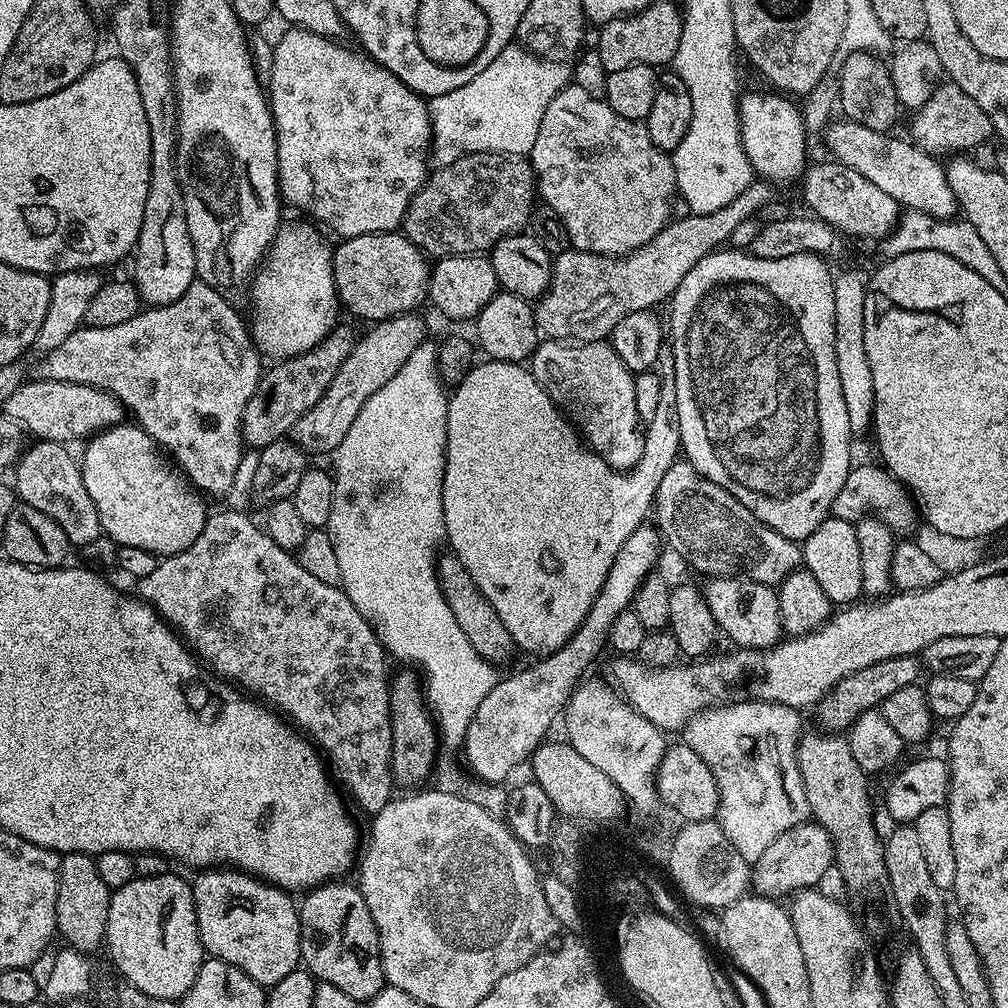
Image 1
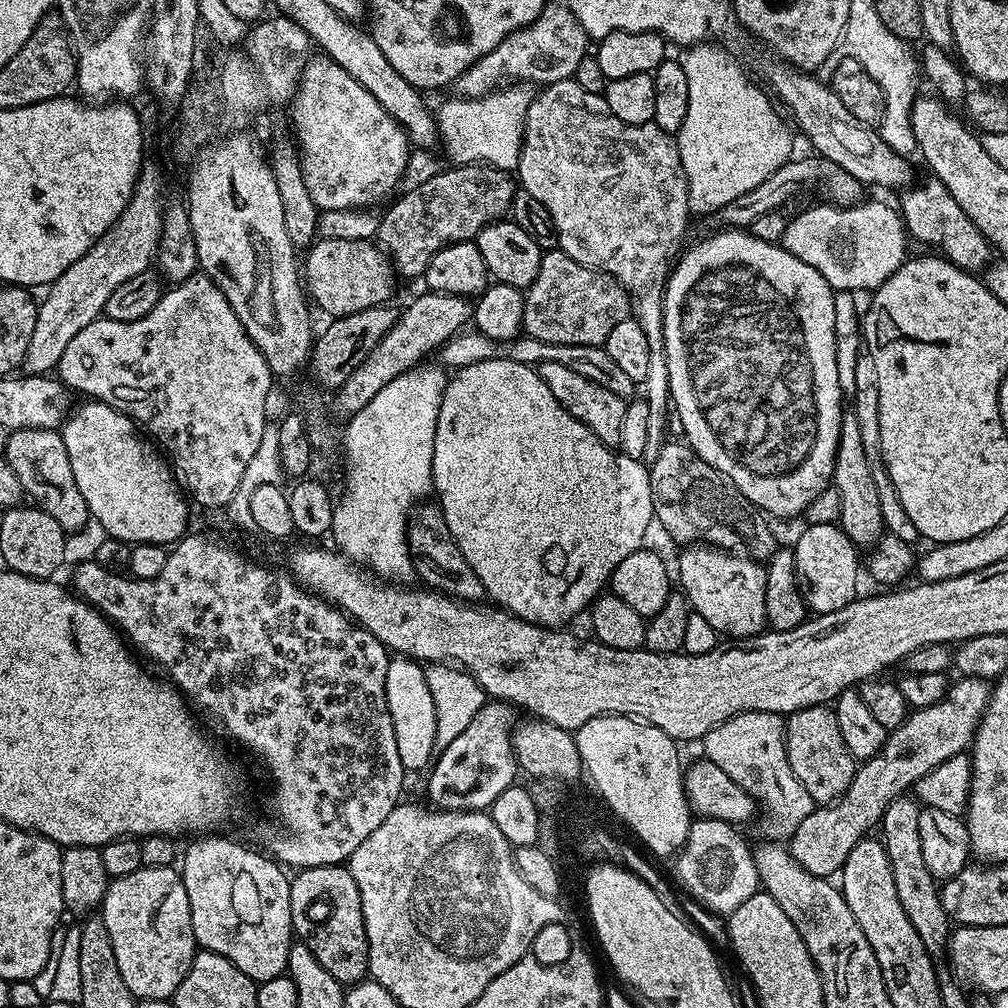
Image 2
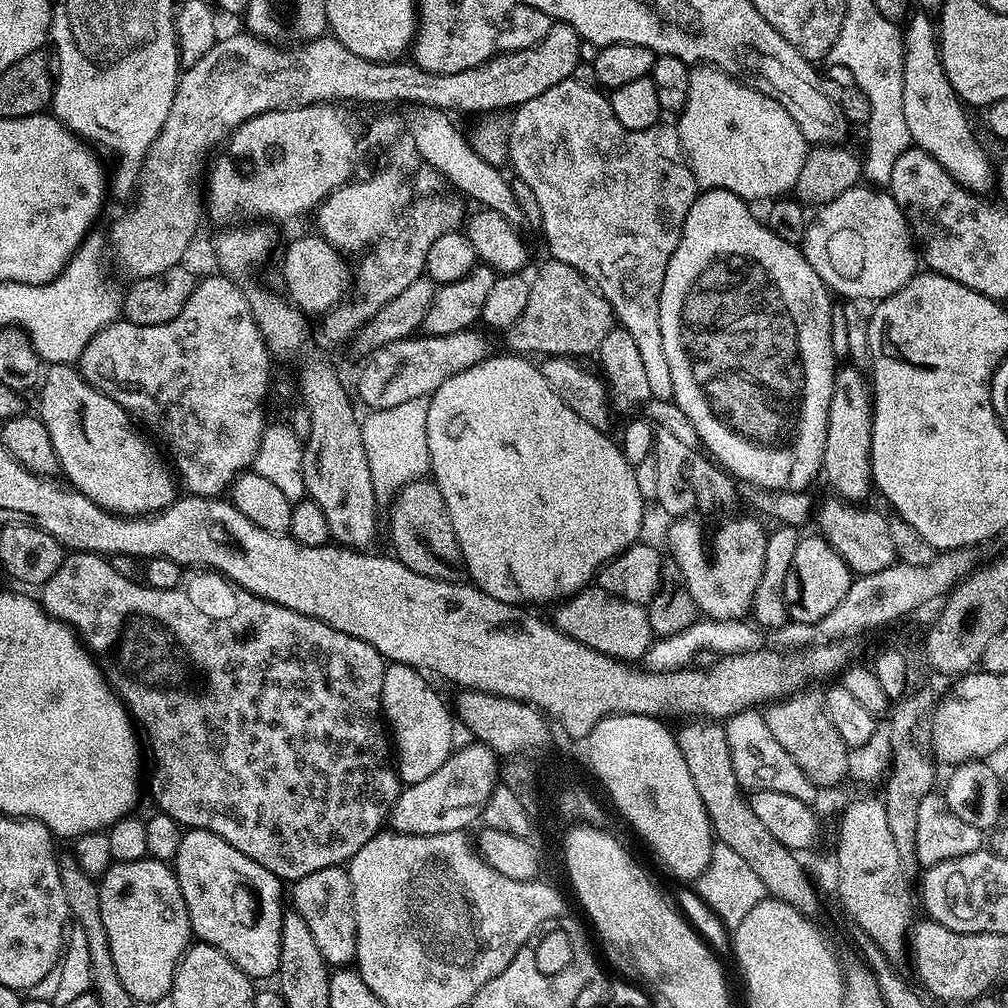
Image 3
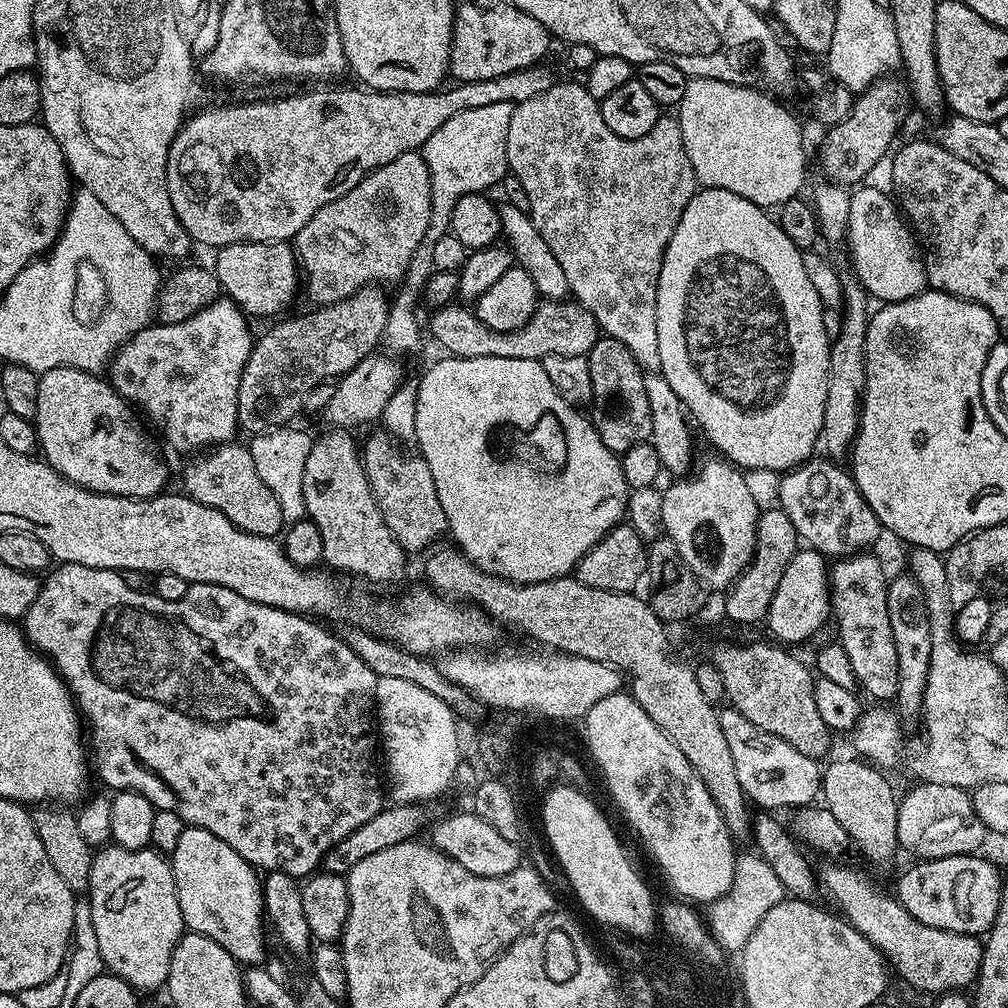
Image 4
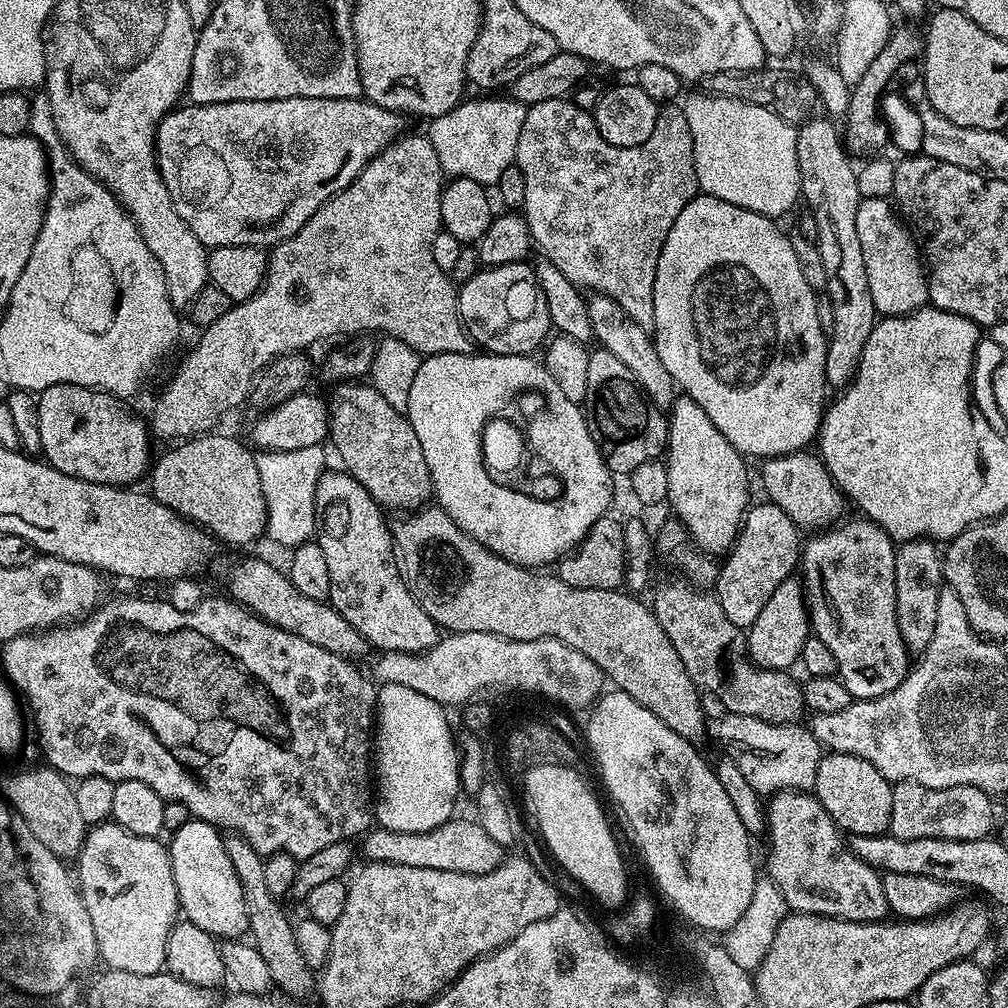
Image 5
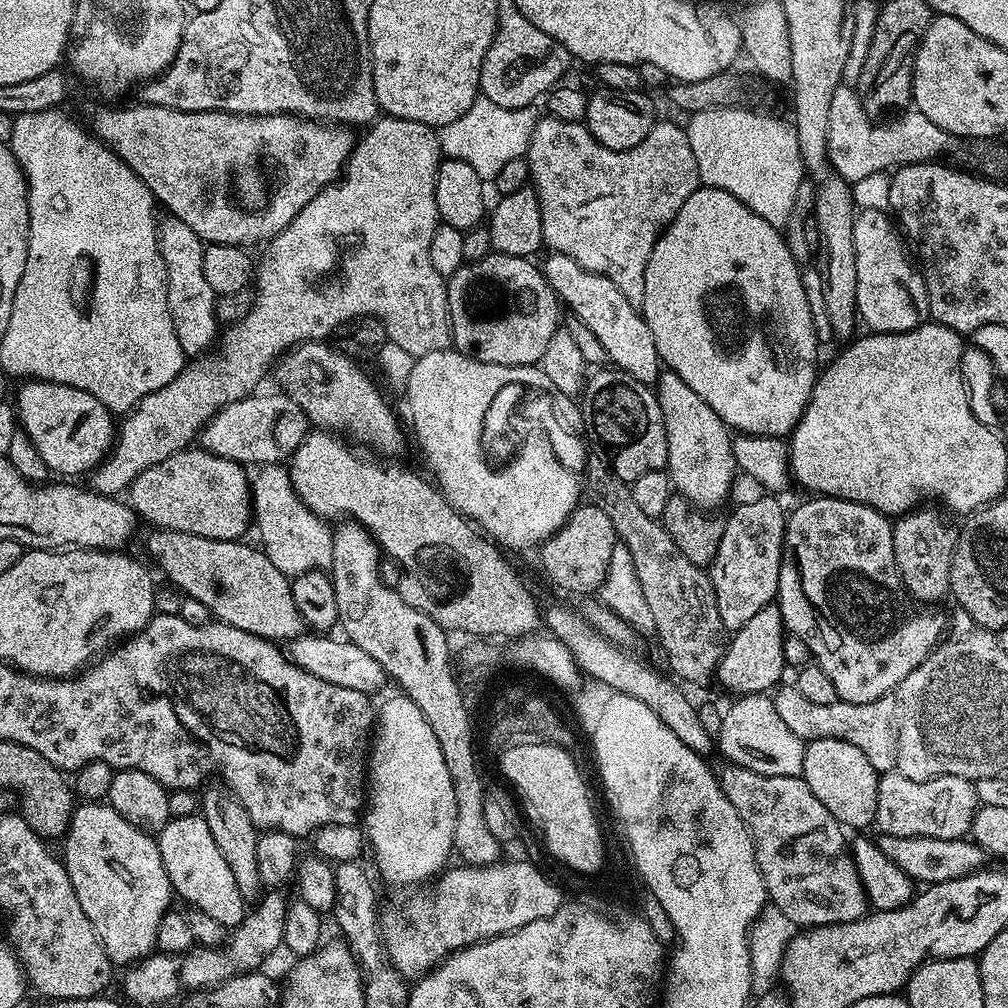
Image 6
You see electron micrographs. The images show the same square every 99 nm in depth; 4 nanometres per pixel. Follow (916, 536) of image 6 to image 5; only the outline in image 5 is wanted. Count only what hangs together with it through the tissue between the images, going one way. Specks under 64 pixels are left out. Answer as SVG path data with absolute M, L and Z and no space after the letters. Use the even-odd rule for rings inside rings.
M927 538L903 541L896 549L896 561L894 562L894 594L896 595L896 621L898 622L898 634L902 634L902 642L908 647L909 653L923 654L926 646L930 646L930 638L934 638L934 621L938 618L938 594L942 587L942 552L933 541Z

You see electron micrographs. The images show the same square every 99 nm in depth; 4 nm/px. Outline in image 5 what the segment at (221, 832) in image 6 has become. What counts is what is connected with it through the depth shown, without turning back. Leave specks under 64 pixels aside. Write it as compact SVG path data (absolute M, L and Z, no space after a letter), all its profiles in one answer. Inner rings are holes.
M228 834L224 836L224 845L226 846L226 855L230 858L230 862L234 865L234 874L238 874L238 882L242 882L242 898L246 898L246 918L248 919L248 932L250 933L251 943L256 945L258 954L262 954L262 959L265 960L266 966L270 966L270 978L272 979L273 985L276 985L281 991L284 991L289 997L301 998L300 996L308 995L311 990L314 990L314 972L313 969L306 966L306 958L302 958L302 954L298 954L298 942L296 941L296 930L293 921L288 921L286 913L280 909L281 901L277 897L270 894L270 889L266 887L266 866L264 865L265 857L258 854L258 850L254 850L254 846L250 846L250 842L246 842L246 838L235 834Z

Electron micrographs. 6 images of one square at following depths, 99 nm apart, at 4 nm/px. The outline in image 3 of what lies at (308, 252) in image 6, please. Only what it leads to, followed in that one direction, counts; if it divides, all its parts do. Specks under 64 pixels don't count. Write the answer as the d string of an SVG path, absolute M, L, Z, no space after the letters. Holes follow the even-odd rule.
M384 168L374 173L369 180L359 180L337 188L314 212L316 224L320 227L319 235L344 254L360 254L375 244L397 223L398 218L403 217L405 208L414 196L409 177L404 177L396 168ZM545 260L536 277L531 277L530 299L526 301L526 310L522 310L522 318L503 333L504 344L508 347L505 349L512 354L531 354L536 358L584 358L580 356L599 353L602 338L614 327L611 306L581 272L560 260Z

